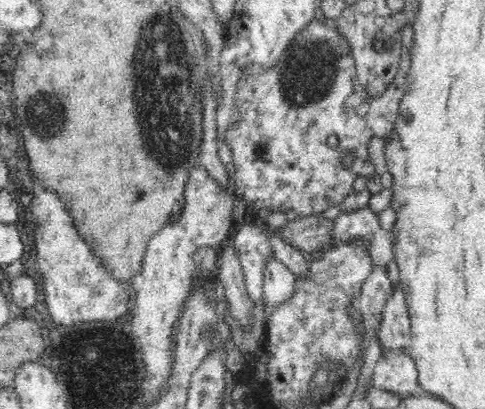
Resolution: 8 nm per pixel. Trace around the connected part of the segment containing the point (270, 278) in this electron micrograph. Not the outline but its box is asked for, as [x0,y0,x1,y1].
[263,259,296,315]

